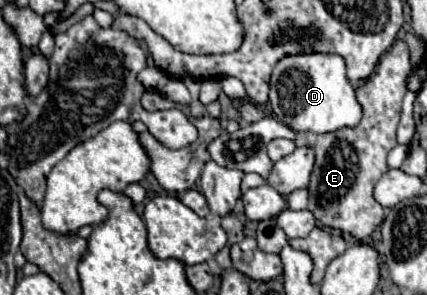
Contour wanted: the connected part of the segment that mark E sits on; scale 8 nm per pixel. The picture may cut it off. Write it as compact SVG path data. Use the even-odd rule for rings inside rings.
M396 40L391 49L381 57L375 73L357 89L357 101L363 107L363 119L353 129L335 131L331 135L319 135L315 143L315 167L309 181L309 205L307 209L313 213L315 221L329 229L339 229L341 233L353 235L355 239L367 239L383 221L383 207L373 199L373 187L389 171L387 167L387 153L397 145L395 131L399 125L401 115L401 99L407 93L407 79L411 73L410 52L403 40Z

